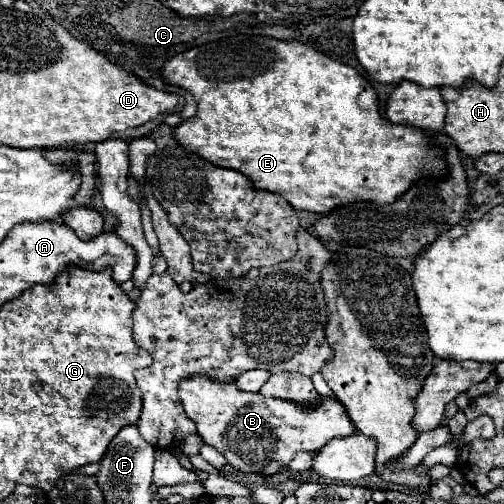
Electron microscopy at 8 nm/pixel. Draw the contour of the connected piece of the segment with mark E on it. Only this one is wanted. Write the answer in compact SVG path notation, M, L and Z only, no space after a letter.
M234 36L234 38L228 38L228 40L208 42L208 44L202 44L202 46L196 46L192 50L184 52L184 54L172 56L164 64L162 76L168 84L174 84L174 86L180 86L180 88L188 90L198 104L196 114L192 118L184 120L182 124L178 124L172 130L174 138L186 150L198 154L200 158L204 158L204 160L208 160L216 166L232 168L232 170L242 172L244 176L248 176L254 182L254 186L258 190L268 190L268 192L284 196L296 210L326 214L328 210L332 210L336 206L356 202L356 200L376 202L376 204L392 204L400 194L404 194L416 182L416 178L444 176L446 174L446 166L444 166L444 160L442 160L442 150L436 148L432 142L428 142L428 138L422 130L408 128L408 126L396 126L396 124L390 124L384 116L380 116L376 90L370 86L370 82L364 76L360 76L354 68L350 68L342 62L336 62L336 60L324 56L322 52L314 50L312 46L302 44L302 42L296 42L296 40L284 42L284 40L276 40L276 38L268 38L268 36Z

